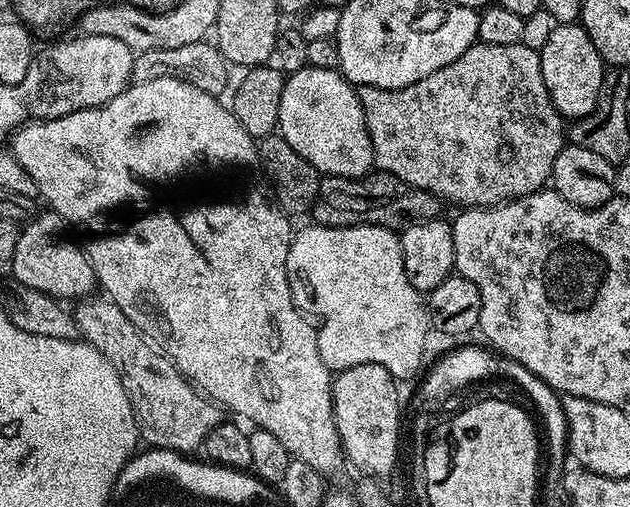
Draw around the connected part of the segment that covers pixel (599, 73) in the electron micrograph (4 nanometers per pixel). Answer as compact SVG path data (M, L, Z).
M579 22L557 23L539 54L542 79L546 81L546 90L561 116L574 121L590 114L602 90L606 65L598 50L594 50L594 42L590 42L590 34L586 34L584 25Z

